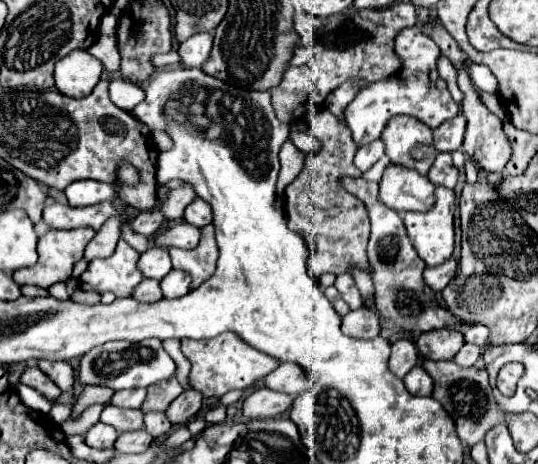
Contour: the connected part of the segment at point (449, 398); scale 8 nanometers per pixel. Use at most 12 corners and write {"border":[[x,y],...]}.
{"border":[[424,359],[432,397],[472,447],[504,415],[486,369]]}

